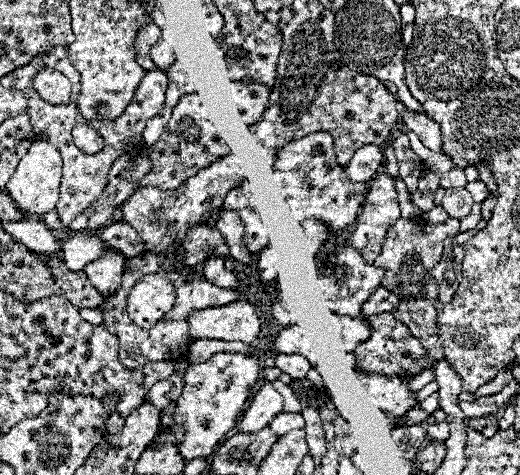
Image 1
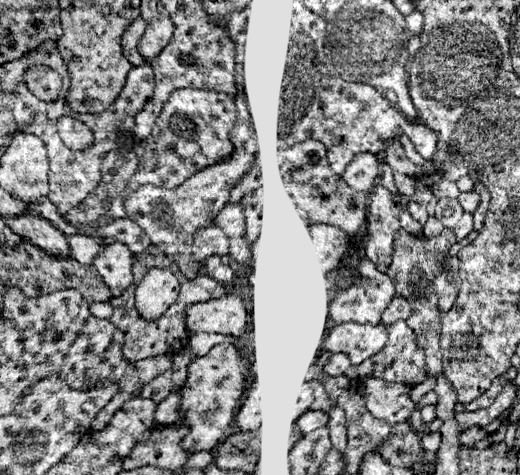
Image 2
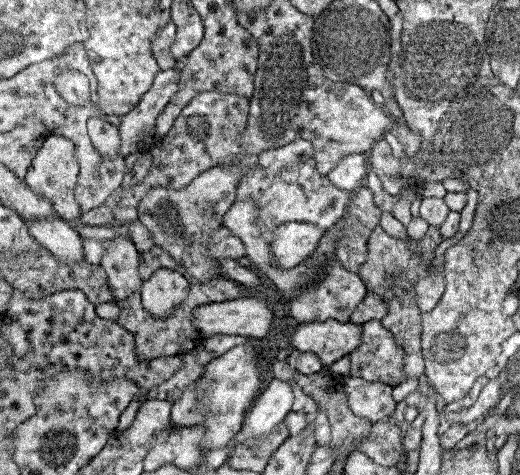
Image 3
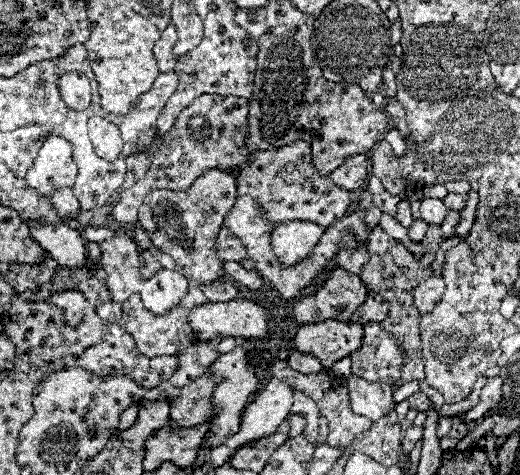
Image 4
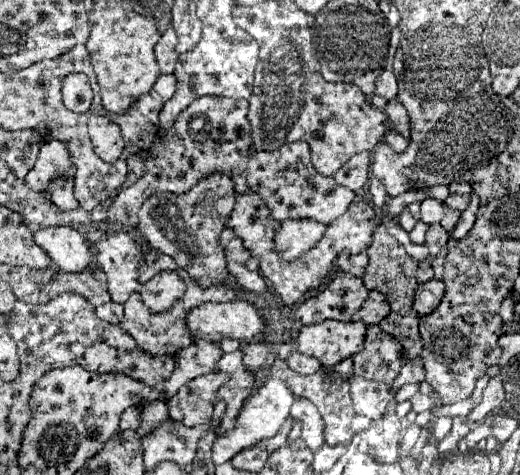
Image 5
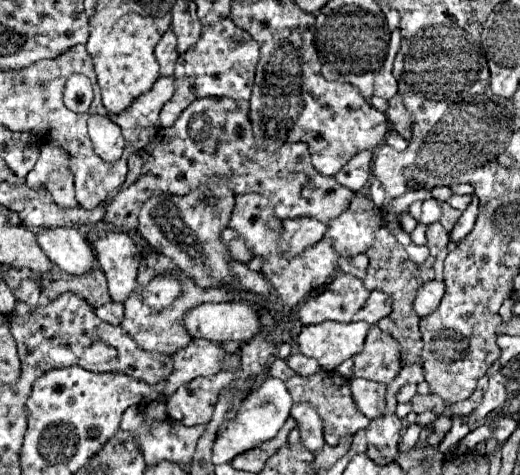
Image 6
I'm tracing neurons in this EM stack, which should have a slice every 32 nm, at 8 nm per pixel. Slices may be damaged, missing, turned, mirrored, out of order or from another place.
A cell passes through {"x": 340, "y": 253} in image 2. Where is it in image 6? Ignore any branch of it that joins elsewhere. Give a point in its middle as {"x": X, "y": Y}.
{"x": 300, "y": 234}

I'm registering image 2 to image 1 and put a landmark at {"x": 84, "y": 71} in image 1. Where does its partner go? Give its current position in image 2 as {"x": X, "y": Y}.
{"x": 72, "y": 64}

